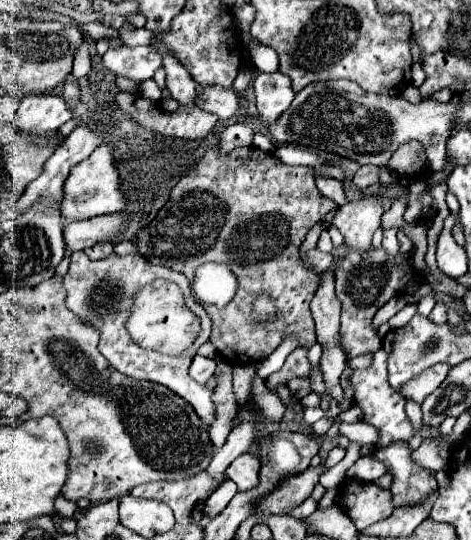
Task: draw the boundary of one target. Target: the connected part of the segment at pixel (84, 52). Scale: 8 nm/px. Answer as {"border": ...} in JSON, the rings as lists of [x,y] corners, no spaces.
{"border":[[[83,41],[77,49],[71,75],[77,79],[87,75],[91,69],[89,44],[87,41]]]}

